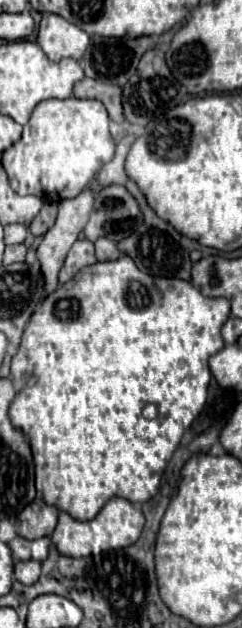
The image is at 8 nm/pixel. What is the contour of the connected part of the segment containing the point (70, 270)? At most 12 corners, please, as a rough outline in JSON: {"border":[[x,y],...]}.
{"border":[[77,239],[59,271],[67,283],[83,267],[93,265],[95,251],[87,239]]}

